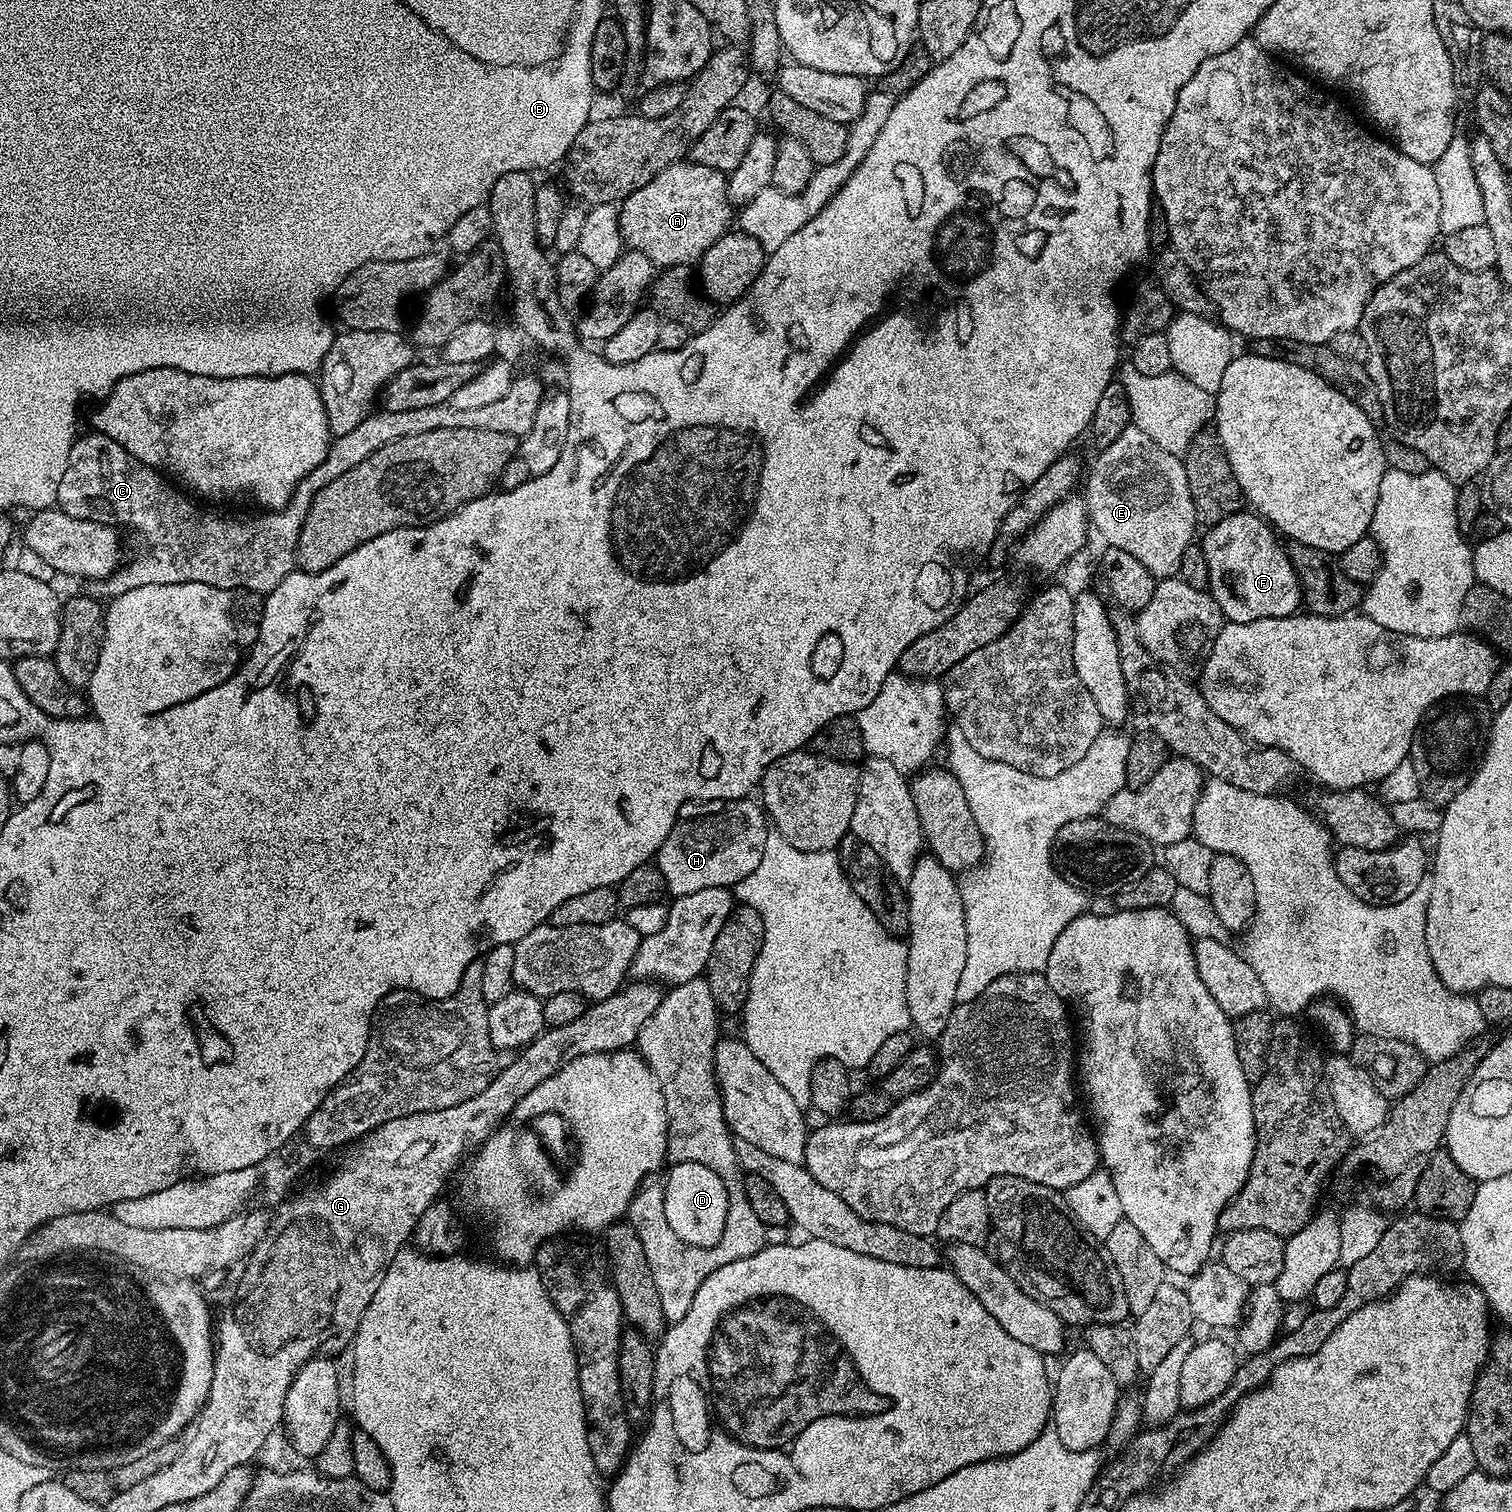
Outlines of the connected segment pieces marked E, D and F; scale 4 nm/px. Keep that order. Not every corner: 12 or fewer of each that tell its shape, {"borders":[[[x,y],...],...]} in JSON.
{"borders":[[[1133,424],[1084,501],[1105,545],[1175,577],[1198,529],[1183,459]],[[689,1160],[664,1182],[683,1241],[722,1238],[729,1209],[717,1172]],[[1241,510],[1202,539],[1225,621],[1301,607],[1296,571],[1268,521]]]}

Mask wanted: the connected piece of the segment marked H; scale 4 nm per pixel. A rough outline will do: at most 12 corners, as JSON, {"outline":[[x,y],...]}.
{"outline":[[748,798],[703,801],[720,828],[681,819],[654,857],[673,897],[731,889],[770,828]]}

